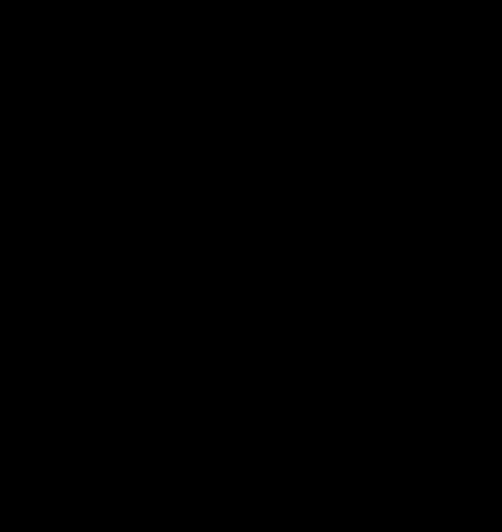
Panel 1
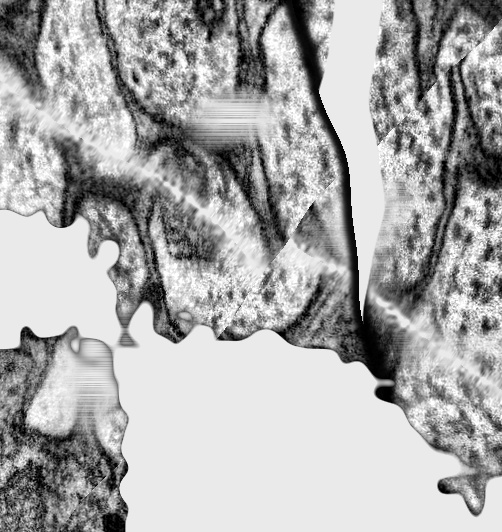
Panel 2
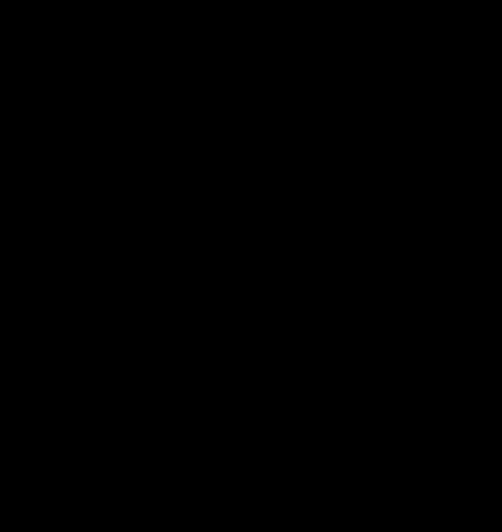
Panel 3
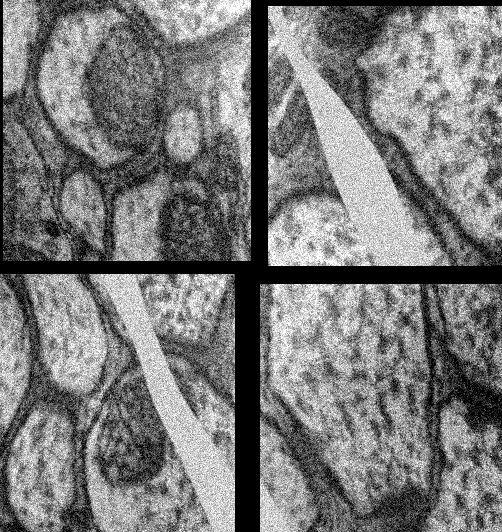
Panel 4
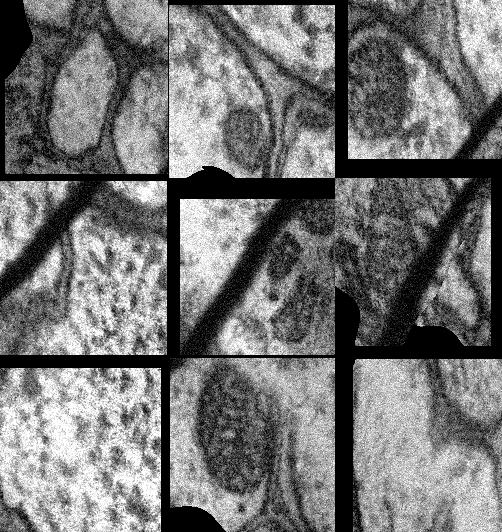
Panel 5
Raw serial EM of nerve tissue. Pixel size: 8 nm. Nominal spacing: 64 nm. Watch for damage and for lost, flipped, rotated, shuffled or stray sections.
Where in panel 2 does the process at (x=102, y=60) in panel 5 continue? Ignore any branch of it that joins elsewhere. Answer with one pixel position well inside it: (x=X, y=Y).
(x=55, y=405)

